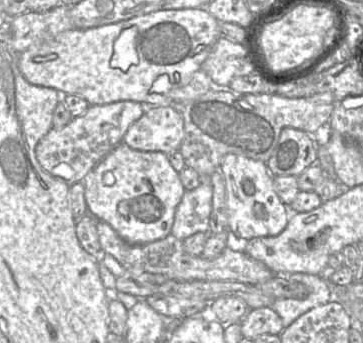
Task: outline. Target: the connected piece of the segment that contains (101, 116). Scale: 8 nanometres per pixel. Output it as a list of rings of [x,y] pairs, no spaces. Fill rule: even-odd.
[[[117,101],[102,105],[89,105],[88,109],[61,128],[51,128],[35,148],[38,162],[44,171],[69,186],[84,180],[87,173],[115,146],[123,142],[129,126],[145,112],[141,103]]]

